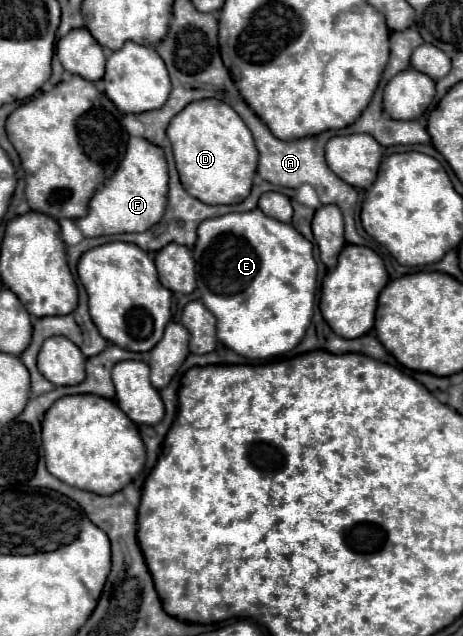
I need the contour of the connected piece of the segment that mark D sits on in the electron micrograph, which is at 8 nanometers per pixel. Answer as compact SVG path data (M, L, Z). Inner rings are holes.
M197 100L185 106L167 128L175 166L185 190L205 204L239 204L249 196L257 168L253 136L239 114L221 100Z

